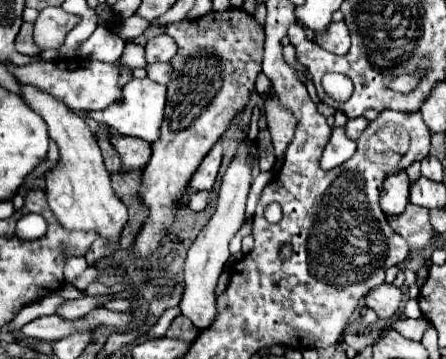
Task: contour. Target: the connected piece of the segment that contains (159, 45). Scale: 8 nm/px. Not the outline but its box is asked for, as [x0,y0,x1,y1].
[146,33,176,63]

